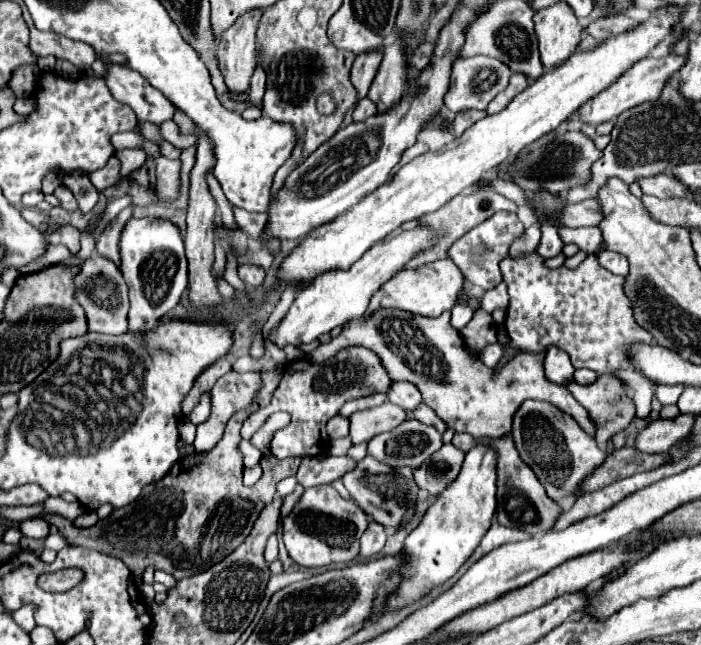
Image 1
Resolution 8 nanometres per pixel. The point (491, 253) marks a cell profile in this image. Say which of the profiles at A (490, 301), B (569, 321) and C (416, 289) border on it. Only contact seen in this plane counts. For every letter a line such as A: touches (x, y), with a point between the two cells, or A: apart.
A: touches (492, 287)
B: touches (500, 267)
C: touches (459, 268)

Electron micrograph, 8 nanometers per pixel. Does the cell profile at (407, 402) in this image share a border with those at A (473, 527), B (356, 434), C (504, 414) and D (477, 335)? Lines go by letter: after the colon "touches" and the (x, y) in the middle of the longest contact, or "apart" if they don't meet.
A: apart
B: touches (398, 406)
C: touches (413, 385)
D: apart

